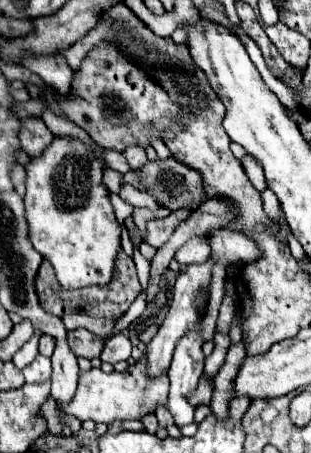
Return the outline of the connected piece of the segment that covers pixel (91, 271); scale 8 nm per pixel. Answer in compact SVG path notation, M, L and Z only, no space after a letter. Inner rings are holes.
M56 137L40 159L26 165L26 219L32 247L46 259L62 289L106 285L120 251L122 225L116 221L110 191L104 185L104 157L76 137ZM56 175L56 183L54 183Z

